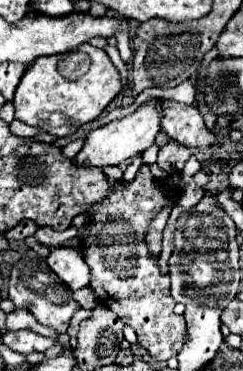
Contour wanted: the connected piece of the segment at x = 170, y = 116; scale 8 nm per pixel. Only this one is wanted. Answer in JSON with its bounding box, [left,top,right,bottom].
[162,101,222,149]

